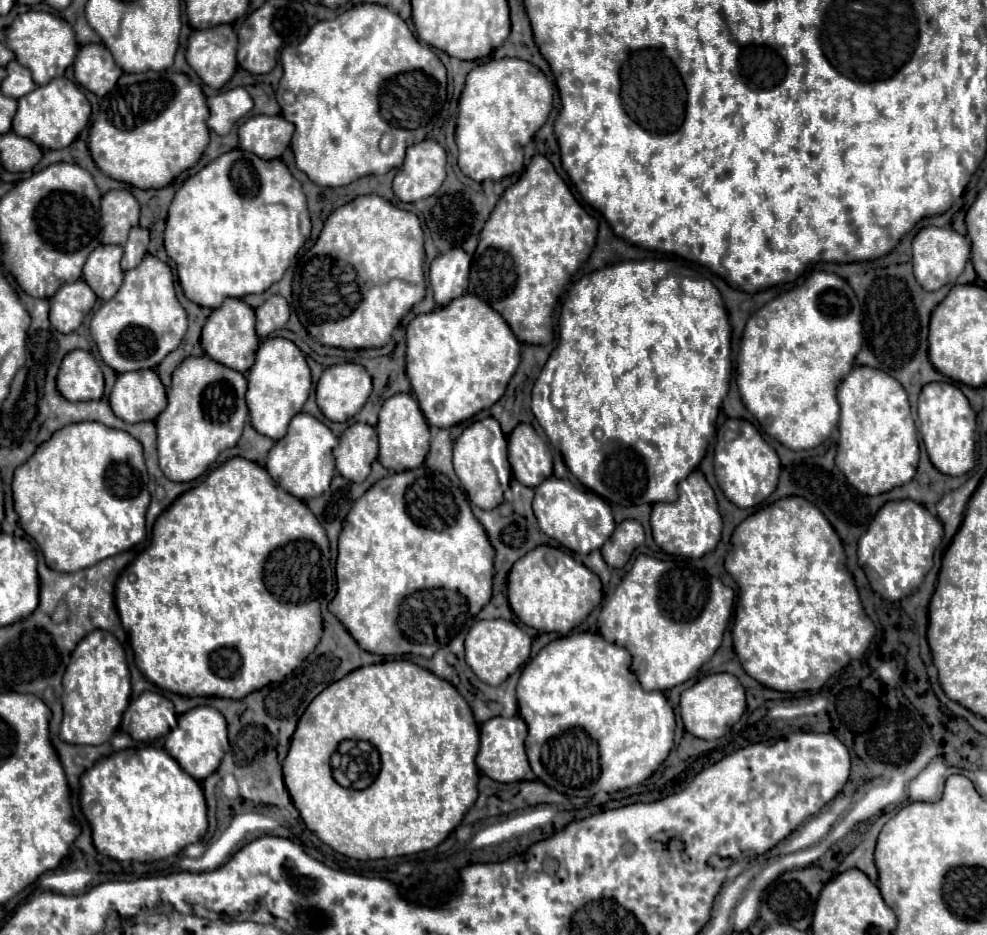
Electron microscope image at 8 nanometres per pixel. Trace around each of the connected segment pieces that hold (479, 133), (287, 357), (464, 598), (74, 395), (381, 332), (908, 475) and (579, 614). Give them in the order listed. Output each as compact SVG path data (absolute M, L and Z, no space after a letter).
M500 58L476 66L466 76L456 124L458 166L464 176L484 182L502 180L522 168L524 148L552 110L554 84L534 64Z
M286 338L264 340L258 348L256 362L248 374L246 404L250 410L250 422L254 430L272 440L284 438L292 416L296 416L302 410L304 402L308 400L310 386L312 386L310 368L298 346Z
M426 466L378 480L348 512L338 542L338 590L328 610L346 626L358 646L380 656L418 654L432 658L492 598L494 550L458 486Z
M72 350L64 356L58 372L58 390L70 402L102 398L104 376L90 352Z
M370 194L336 208L324 222L324 230L316 244L306 252L300 284L300 320L310 336L326 346L344 350L380 348L388 344L392 330L404 314L424 298L424 232L416 214Z
M854 366L838 384L840 406L836 466L862 494L876 496L910 482L918 466L918 436L904 386L890 374Z
M538 546L530 550L508 576L508 600L512 612L530 628L540 632L568 634L582 624L586 616L602 600L602 582L570 552L554 546Z

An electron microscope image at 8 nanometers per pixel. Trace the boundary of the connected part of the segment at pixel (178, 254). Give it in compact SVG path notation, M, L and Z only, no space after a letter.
M236 148L206 164L180 186L170 204L164 246L168 256L176 262L178 280L188 300L214 310L230 296L242 298L246 294L260 294L268 290L284 276L288 264L308 238L310 214L306 196L300 182L290 174L284 162L262 160L252 152Z

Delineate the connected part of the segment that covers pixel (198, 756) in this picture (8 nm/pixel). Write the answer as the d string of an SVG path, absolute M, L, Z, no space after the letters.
M196 706L186 714L178 716L176 730L172 730L165 740L164 748L192 778L204 780L216 772L220 760L230 750L227 723L220 712L212 706Z

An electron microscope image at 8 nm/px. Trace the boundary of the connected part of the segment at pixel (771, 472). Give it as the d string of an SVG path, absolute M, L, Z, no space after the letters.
M728 418L718 430L714 470L726 498L738 508L752 508L762 504L774 492L780 476L780 460L776 450L762 438L752 422L742 418Z

